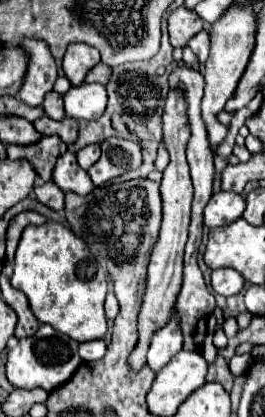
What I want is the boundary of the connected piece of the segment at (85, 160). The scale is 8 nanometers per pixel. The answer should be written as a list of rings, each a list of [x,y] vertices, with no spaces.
[[[98,143],[88,145],[88,147],[84,147],[84,149],[80,149],[80,151],[76,153],[78,165],[80,165],[82,169],[90,169],[90,167],[98,161],[98,157],[100,157],[100,145],[98,145]]]

